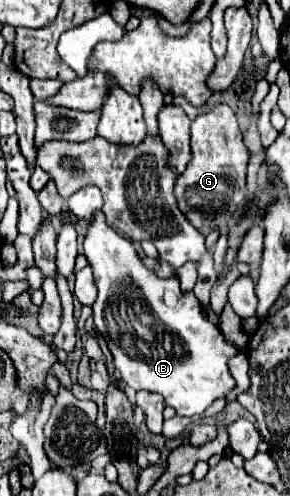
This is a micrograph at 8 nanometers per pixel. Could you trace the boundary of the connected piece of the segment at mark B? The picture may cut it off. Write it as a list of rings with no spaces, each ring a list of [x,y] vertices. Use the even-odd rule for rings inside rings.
[[[103,212],[91,220],[83,248],[93,268],[97,286],[93,320],[97,330],[107,340],[107,346],[115,360],[115,370],[127,386],[133,390],[159,392],[165,404],[175,408],[179,416],[203,414],[215,400],[225,398],[235,388],[235,382],[237,388],[225,398],[227,402],[235,400],[237,392],[249,386],[247,354],[241,352],[241,348],[235,344],[227,342],[219,326],[203,318],[201,302],[193,292],[183,292],[177,278],[163,280],[147,270],[141,264],[133,244],[105,224]],[[135,302],[141,302],[139,306],[143,308],[147,306],[151,316],[141,316],[137,310],[135,316],[139,326],[121,332],[121,340],[111,338],[105,316],[119,316],[121,304],[127,304],[131,308]],[[239,352],[241,356],[237,356]],[[233,356],[235,360],[231,362],[229,372],[229,360]]]

